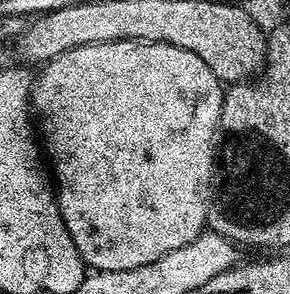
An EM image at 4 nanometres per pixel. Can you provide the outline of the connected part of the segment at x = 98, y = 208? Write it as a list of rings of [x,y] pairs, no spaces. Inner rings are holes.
[[[99,42],[86,44],[73,50],[67,50],[43,63],[40,75],[35,75],[30,91],[30,106],[38,123],[38,134],[42,139],[42,150],[50,161],[56,165],[54,170],[54,189],[56,201],[60,203],[60,215],[66,224],[66,232],[70,232],[70,240],[74,240],[74,248],[78,248],[80,259],[85,267],[93,271],[122,272],[130,268],[142,268],[142,264],[150,264],[150,260],[158,260],[158,256],[166,256],[166,252],[174,252],[174,248],[182,248],[190,244],[199,234],[205,233],[208,221],[208,200],[212,192],[212,171],[216,169],[218,153],[218,131],[222,116],[222,100],[225,87],[218,76],[210,72],[206,60],[202,56],[194,56],[194,52],[186,52],[186,48],[174,48],[174,44],[165,42]]]

